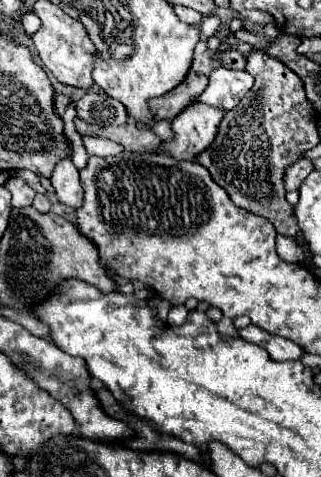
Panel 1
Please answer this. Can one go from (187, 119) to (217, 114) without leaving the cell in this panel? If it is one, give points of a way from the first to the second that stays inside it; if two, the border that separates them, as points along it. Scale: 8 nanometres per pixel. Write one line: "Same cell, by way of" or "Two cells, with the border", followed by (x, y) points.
Same cell, by way of (201, 114)

